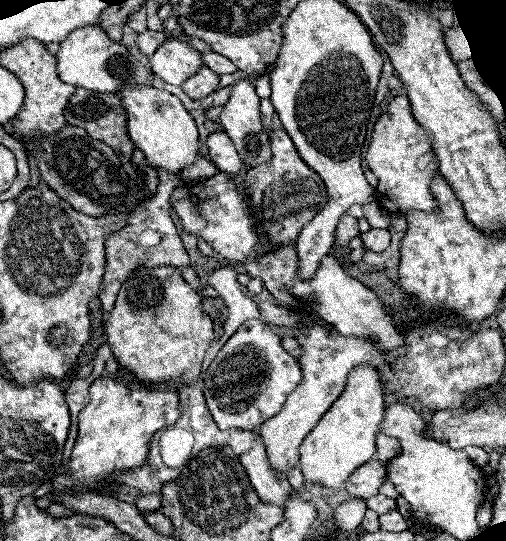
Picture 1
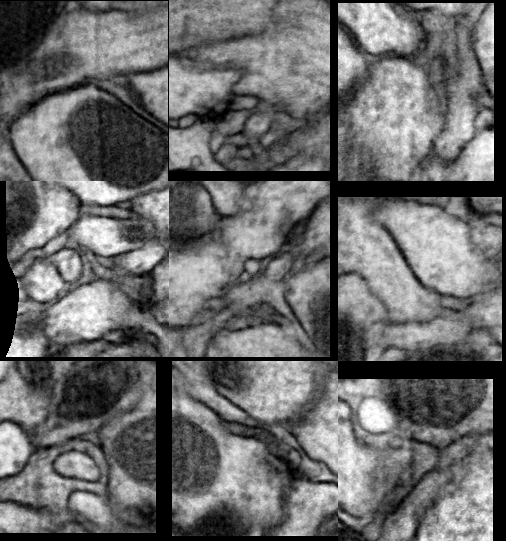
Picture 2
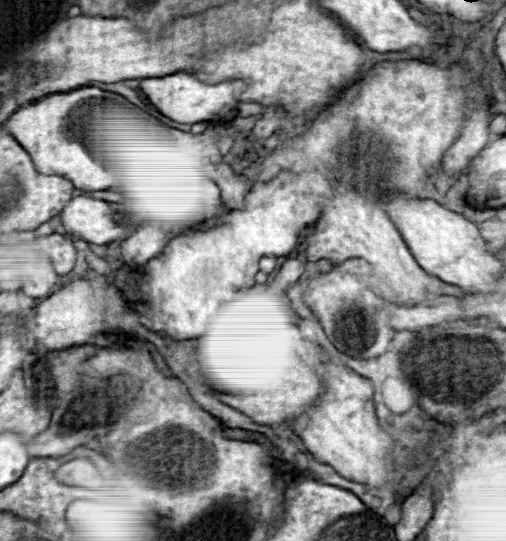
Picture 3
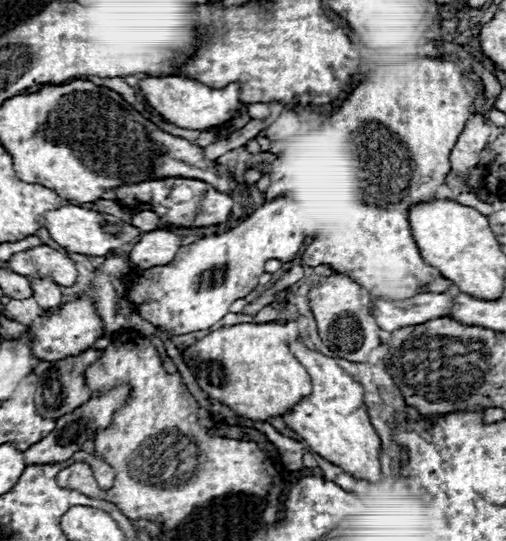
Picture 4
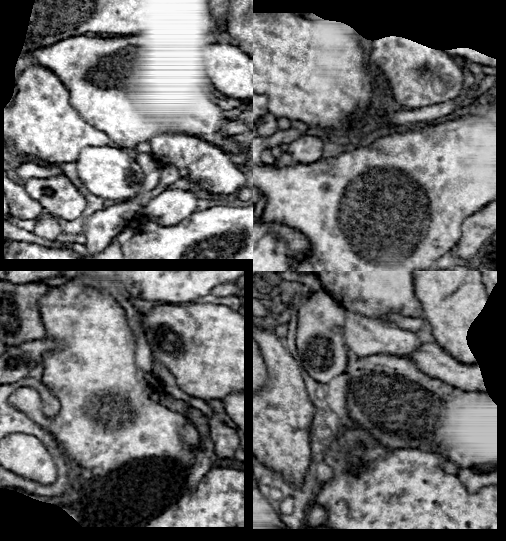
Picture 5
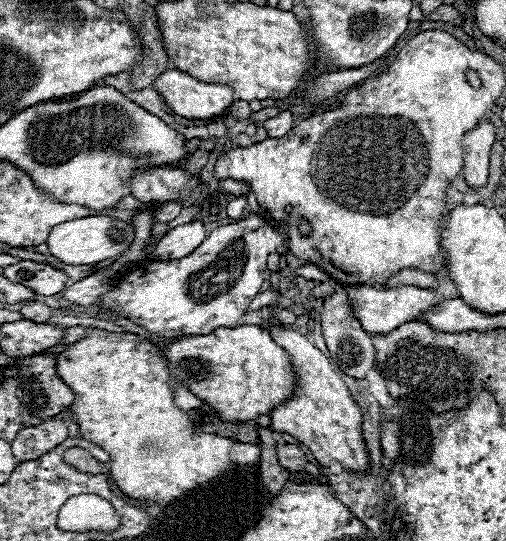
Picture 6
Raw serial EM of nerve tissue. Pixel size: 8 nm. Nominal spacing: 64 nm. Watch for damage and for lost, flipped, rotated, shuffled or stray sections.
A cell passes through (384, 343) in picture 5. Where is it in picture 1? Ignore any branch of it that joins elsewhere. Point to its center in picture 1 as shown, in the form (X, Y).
(273, 490)

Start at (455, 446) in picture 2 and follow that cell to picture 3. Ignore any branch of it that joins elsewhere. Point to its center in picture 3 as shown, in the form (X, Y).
(498, 419)

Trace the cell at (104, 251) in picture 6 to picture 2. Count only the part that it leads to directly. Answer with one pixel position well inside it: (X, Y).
(104, 236)

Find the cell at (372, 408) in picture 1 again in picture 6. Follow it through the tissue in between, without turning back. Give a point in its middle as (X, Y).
(490, 274)

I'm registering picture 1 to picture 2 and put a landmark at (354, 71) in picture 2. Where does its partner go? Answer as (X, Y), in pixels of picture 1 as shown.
(475, 305)

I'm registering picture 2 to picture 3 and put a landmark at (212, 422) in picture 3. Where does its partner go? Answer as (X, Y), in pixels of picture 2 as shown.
(211, 415)

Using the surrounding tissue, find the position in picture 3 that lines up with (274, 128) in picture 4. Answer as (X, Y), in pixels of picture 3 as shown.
(261, 122)

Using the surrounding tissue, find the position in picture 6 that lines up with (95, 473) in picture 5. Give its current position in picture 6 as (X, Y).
(157, 511)

